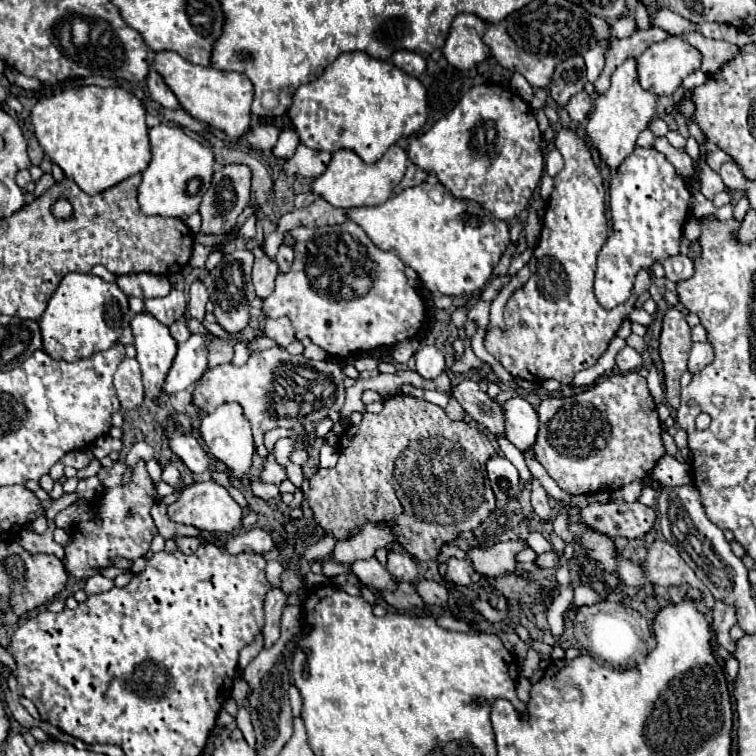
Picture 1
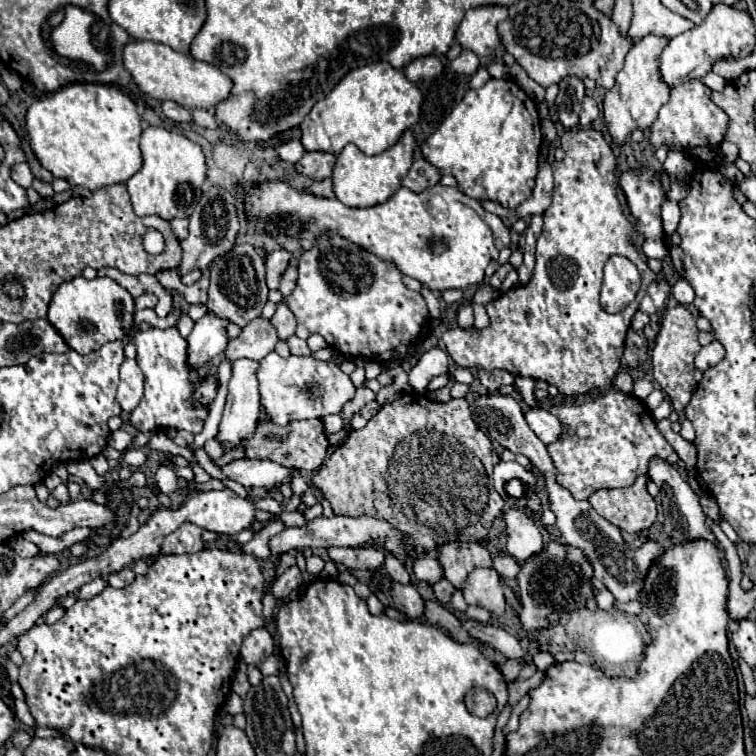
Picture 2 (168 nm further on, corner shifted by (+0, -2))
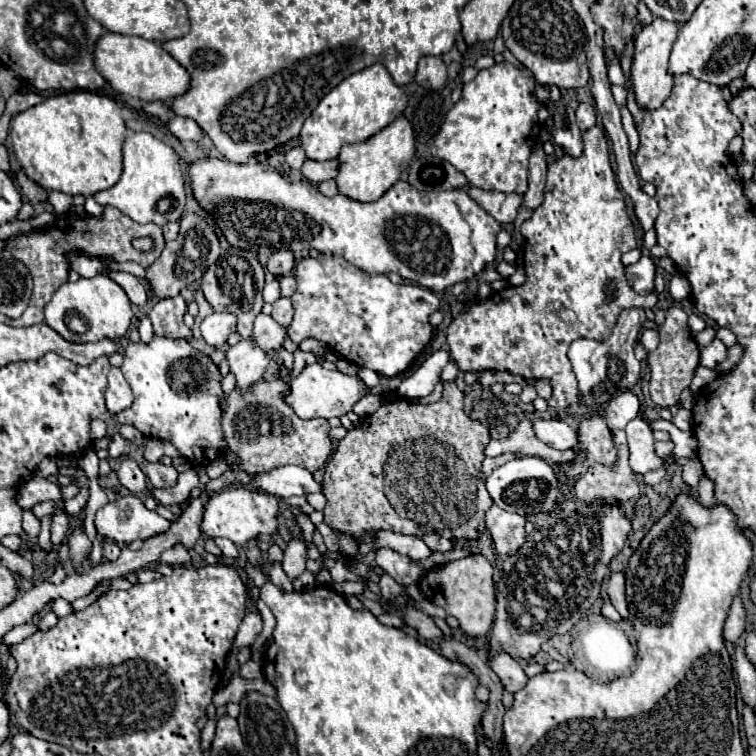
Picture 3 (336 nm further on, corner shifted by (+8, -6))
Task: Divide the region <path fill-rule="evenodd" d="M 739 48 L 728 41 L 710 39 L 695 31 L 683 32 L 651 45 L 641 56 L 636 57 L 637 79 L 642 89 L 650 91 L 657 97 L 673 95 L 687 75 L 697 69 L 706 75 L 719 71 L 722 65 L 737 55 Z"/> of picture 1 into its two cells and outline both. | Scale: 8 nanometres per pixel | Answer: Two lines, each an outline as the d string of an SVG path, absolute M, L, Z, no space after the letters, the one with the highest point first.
M695 31L683 32L678 34L678 37L682 37L683 41L699 51L702 56L700 71L703 71L706 75L711 75L722 69L722 65L733 59L740 48L728 41L710 39L710 37L705 37Z
M671 36L665 41L660 41L651 45L648 49L636 57L637 79L641 88L655 94L657 97L662 95L673 95L683 82L683 79L700 69L702 56L697 49L683 41L682 37Z

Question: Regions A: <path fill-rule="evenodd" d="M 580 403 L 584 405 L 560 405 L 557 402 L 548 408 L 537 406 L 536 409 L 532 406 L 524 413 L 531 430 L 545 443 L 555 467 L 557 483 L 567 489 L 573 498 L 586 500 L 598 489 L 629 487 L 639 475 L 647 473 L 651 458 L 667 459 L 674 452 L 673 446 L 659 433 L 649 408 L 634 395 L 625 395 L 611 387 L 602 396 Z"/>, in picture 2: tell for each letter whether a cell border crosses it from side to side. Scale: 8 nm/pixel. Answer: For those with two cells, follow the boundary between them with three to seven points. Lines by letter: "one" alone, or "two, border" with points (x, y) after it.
A: two, border (547, 409), (566, 426), (566, 431), (560, 438), (546, 446)

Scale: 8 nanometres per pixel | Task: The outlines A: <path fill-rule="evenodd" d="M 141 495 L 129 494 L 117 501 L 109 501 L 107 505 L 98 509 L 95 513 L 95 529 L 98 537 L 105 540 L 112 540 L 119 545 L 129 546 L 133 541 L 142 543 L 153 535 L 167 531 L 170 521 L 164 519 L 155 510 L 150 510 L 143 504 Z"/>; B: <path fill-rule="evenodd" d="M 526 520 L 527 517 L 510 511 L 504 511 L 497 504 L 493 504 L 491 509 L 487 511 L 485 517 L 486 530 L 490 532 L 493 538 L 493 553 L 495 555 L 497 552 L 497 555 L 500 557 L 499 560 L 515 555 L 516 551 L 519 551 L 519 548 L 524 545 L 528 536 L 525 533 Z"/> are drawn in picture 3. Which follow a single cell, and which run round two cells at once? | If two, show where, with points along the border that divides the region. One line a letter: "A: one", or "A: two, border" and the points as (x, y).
A: one
B: one

